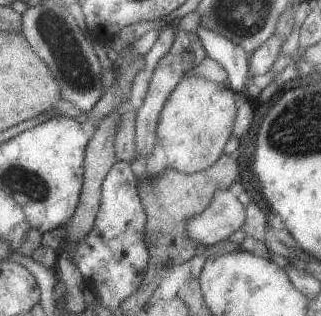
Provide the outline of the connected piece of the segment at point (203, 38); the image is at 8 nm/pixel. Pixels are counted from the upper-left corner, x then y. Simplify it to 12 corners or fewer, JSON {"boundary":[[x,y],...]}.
{"boundary":[[201,25],[209,58],[228,74],[227,85],[245,103],[250,57],[243,47]]}

